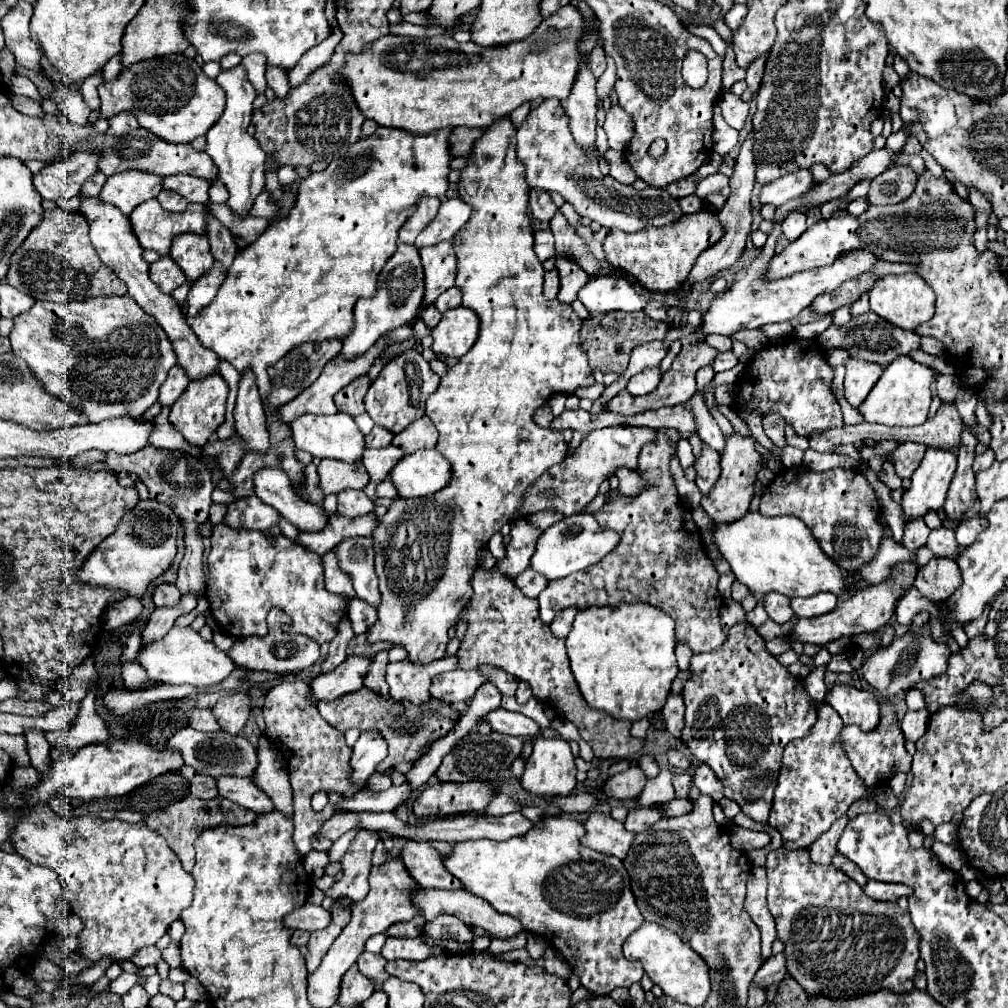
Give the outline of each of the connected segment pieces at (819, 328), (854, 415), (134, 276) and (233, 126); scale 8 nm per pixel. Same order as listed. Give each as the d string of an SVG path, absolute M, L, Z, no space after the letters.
M827 317L816 322L799 325L795 328L795 337L803 338L805 340L815 340L833 323L832 317Z
M843 398L839 404L841 404L841 410L843 410L843 420L845 420L845 424L857 424L857 422L863 420L861 412L855 410L855 408L851 408L845 398Z
M79 196L81 198L81 206L79 212L87 218L89 222L89 238L99 254L99 258L127 284L127 294L139 304L143 306L143 310L147 310L147 314L155 316L157 322L163 326L163 330L167 332L167 336L173 342L175 354L177 354L177 364L181 364L185 368L185 372L189 374L191 380L195 378L203 378L211 372L217 370L217 354L203 348L199 338L195 338L195 332L189 328L189 324L185 322L185 316L181 314L179 304L163 294L149 278L149 264L141 258L141 246L139 242L135 242L135 236L131 234L131 224L129 218L123 216L115 206L103 202L99 196Z
M235 66L231 70L221 70L217 82L225 90L227 102L225 102L225 110L223 110L221 118L205 134L205 140L207 140L205 152L213 158L215 166L219 166L219 180L223 180L223 184L229 190L227 204L229 204L231 212L235 216L245 218L245 216L249 216L253 200L265 186L263 166L265 166L267 154L261 150L259 142L255 142L255 138L247 134L247 128L251 124L251 114L253 114L253 100L255 100L257 92L251 86L251 82L247 80L245 70L241 66Z

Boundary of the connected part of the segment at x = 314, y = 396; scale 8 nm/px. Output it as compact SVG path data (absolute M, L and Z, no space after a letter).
M381 338L377 344L375 344L375 350L371 350L371 354L363 354L363 358L359 358L359 362L351 362L351 366L347 366L347 362L329 362L325 368L323 368L323 372L321 372L321 376L317 378L317 382L313 382L307 390L303 390L297 398L293 398L291 402L287 402L285 406L281 406L277 412L277 416L285 422L285 424L289 424L289 422L293 422L295 418L299 418L299 416L303 416L303 414L337 414L337 408L335 408L335 404L333 404L333 396L343 388L343 386L347 386L351 380L355 380L359 374L367 374L369 372L369 368L373 366L373 362L375 362L375 354L379 354L379 350L383 350L383 346L389 346L391 344L391 340L387 340L387 338Z

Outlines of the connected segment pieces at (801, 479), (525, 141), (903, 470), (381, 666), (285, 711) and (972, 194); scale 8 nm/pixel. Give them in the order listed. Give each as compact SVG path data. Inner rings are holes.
M805 466L787 468L777 474L761 496L763 516L793 514L803 520L815 534L821 550L841 568L859 570L869 564L883 540L887 528L881 522L881 508L869 482L859 470L827 470L813 472Z
M551 98L531 110L527 120L519 126L517 158L525 166L525 180L531 188L559 192L581 216L587 216L605 228L619 228L623 232L635 232L647 226L663 226L679 218L681 210L677 200L673 200L667 190L635 190L633 186L625 186L611 176L603 176L597 166L599 154L595 152L595 158L583 158L583 152L575 144L567 124L569 122L563 114L561 102Z
M899 442L899 446L889 456L891 456L891 464L893 464L897 476L899 478L907 478L907 472L915 472L917 470L923 454L925 454L925 446L923 444Z
M381 652L375 656L371 670L367 672L365 678L365 686L383 698L389 696L389 686L385 682L385 668L387 668L387 652Z
M285 680L277 686L273 686L265 696L265 734L283 754L289 778L293 786L293 808L295 808L295 846L299 846L299 852L305 856L311 850L311 838L317 834L324 822L330 819L330 813L316 813L311 807L311 796L319 790L333 790L343 794L345 798L355 796L361 788L351 780L351 752L345 744L345 734L337 730L335 726L327 724L327 720L321 718L317 712L317 706L313 704L315 698L311 694L311 686L305 680Z
M969 190L969 202L977 208L977 210L987 210L989 214L991 214L991 202L985 198L985 196L981 196L981 194L977 194L977 190Z

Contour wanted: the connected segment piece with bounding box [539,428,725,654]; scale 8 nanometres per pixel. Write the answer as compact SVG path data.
M657 428L655 440L647 442L641 448L639 466L635 468L635 472L643 478L643 484L645 484L641 494L623 496L619 488L609 490L605 506L595 512L595 520L599 522L603 530L615 530L619 534L619 544L591 570L549 581L547 588L539 594L539 616L545 624L551 624L569 606L589 608L589 606L617 606L623 602L645 602L651 606L659 606L663 612L667 612L675 620L677 640L687 642L693 654L715 652L725 644L725 632L719 620L719 608L723 604L723 598L719 596L719 590L717 590L719 574L705 552L699 526L695 524L693 514L691 514L691 506L679 500L673 472L669 470L669 462L675 454L679 438L681 434L675 428Z

